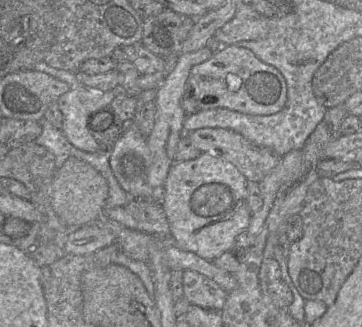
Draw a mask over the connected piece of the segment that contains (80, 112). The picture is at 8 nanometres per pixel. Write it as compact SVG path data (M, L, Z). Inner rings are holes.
M44 64L41 65L43 66L39 66L40 72L42 72L42 70L45 70L47 74L53 76L58 80L66 82L69 85L69 91L61 95L57 100L57 104L63 115L63 125L61 131L63 132L66 139L76 148L85 152L93 153L99 151L98 143L88 129L89 117L100 109L106 106L110 106L117 93L123 92L121 86L113 90L102 91L97 88L87 87L80 83L77 79L76 73L70 71L62 71L62 69L55 70L47 68Z

